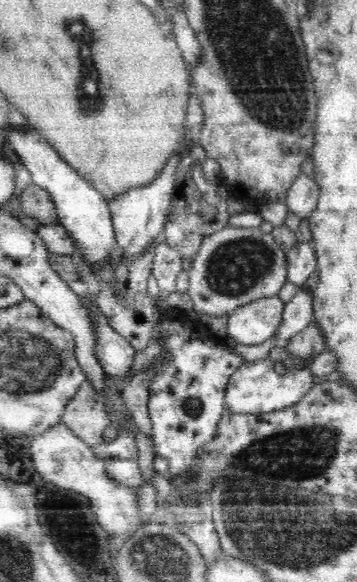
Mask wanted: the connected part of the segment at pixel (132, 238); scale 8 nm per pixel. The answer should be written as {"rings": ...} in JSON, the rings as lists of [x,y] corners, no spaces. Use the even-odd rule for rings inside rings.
{"rings":[[[184,152],[173,155],[151,183],[133,188],[108,201],[117,250],[123,253],[121,261],[124,257],[139,257],[141,253],[145,253],[157,236],[163,232],[169,215],[171,197],[175,191],[175,173],[182,154]]]}

